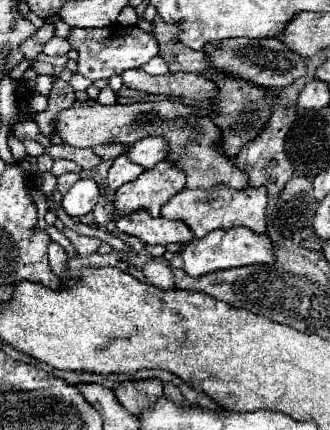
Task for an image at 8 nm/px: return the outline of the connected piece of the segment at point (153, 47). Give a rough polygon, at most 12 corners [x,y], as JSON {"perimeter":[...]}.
{"perimeter":[[140,27],[70,31],[78,71],[96,81],[160,53]]}

